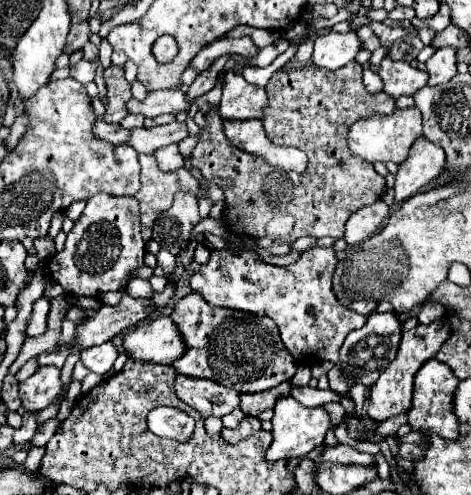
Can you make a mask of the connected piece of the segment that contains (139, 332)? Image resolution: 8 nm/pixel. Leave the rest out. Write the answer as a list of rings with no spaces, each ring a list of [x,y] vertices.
[[[159,315],[153,321],[133,329],[123,339],[123,347],[135,361],[163,365],[173,365],[173,361],[185,353],[181,333],[175,329],[175,323],[169,315]]]

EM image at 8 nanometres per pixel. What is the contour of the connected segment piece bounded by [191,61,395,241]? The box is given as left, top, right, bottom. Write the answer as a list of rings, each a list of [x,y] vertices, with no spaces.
[[[351,61],[345,67],[335,69],[335,71],[323,71],[321,67],[315,67],[313,63],[307,63],[303,69],[291,69],[291,71],[281,67],[269,79],[269,83],[265,87],[267,97],[269,97],[269,107],[263,115],[263,125],[267,129],[267,137],[273,145],[277,145],[277,143],[291,145],[291,147],[305,151],[309,157],[309,163],[303,173],[281,171],[277,167],[267,165],[257,155],[239,151],[237,147],[231,147],[231,143],[227,143],[227,137],[223,135],[223,131],[217,127],[217,121],[221,121],[221,115],[219,113],[207,115],[207,127],[205,127],[203,135],[199,137],[197,147],[191,153],[191,165],[195,169],[199,169],[201,175],[209,183],[215,183],[223,189],[223,193],[225,193],[223,217],[225,217],[225,225],[231,233],[235,233],[239,237],[247,235],[247,237],[259,239],[259,237],[265,237],[265,225],[273,217],[293,215],[295,225],[293,225],[291,235],[287,235],[283,239],[277,237],[275,241],[295,241],[297,237],[303,237],[303,235],[311,235],[315,239],[325,237],[325,235],[341,239],[343,227],[345,227],[345,221],[349,219],[349,215],[383,197],[385,177],[381,177],[373,169],[371,163],[355,157],[347,149],[347,131],[349,131],[349,125],[355,123],[357,119],[365,119],[371,115],[391,115],[395,111],[395,101],[383,91],[377,95],[367,93],[361,73],[363,73],[363,67],[355,61]]]

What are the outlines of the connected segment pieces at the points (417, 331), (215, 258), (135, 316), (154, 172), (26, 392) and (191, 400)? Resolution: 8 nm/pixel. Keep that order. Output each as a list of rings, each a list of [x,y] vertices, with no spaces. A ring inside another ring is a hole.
[[[437,319],[429,325],[417,325],[411,331],[403,333],[403,339],[399,343],[399,351],[397,357],[391,361],[391,365],[387,367],[387,371],[383,371],[383,375],[379,375],[379,379],[371,385],[371,395],[369,395],[369,405],[367,405],[367,415],[381,423],[387,417],[393,415],[401,415],[407,413],[411,407],[411,397],[413,397],[413,377],[419,371],[419,367],[433,359],[437,355],[437,351],[441,349],[441,345],[449,339],[451,335],[451,325],[447,323],[447,319]]]
[[[315,247],[311,251],[305,251],[301,259],[289,267],[265,263],[255,253],[235,255],[227,249],[211,249],[209,261],[193,273],[189,285],[213,307],[239,309],[273,319],[285,349],[291,351],[295,361],[335,363],[335,391],[341,397],[347,397],[347,391],[355,383],[341,373],[339,349],[347,333],[363,327],[367,317],[343,305],[333,293],[331,279],[335,267],[337,257],[331,247]]]
[[[167,283],[167,289],[163,293],[155,293],[151,299],[133,299],[131,295],[123,295],[119,305],[103,305],[95,317],[89,317],[85,323],[77,327],[77,335],[73,337],[73,343],[79,347],[91,347],[101,345],[105,341],[111,341],[121,331],[133,327],[141,319],[145,319],[153,305],[155,309],[163,309],[167,301],[175,293],[175,283]]]
[[[139,155],[139,163],[141,163],[141,189],[135,193],[135,199],[139,201],[141,207],[141,235],[145,241],[149,241],[155,219],[159,217],[159,213],[171,207],[173,195],[177,191],[197,193],[199,183],[183,167],[173,173],[159,171],[153,155]]]
[[[53,365],[39,367],[33,377],[19,383],[19,399],[25,411],[41,411],[53,403],[61,403],[67,389],[61,383],[61,371]]]
[[[177,375],[175,393],[183,403],[191,405],[197,413],[201,413],[201,417],[223,417],[239,407],[239,393],[211,379]]]

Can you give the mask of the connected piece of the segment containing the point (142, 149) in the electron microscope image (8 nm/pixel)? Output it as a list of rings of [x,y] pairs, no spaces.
[[[173,121],[173,123],[161,125],[161,127],[133,129],[127,143],[131,143],[131,147],[135,147],[137,153],[153,153],[155,149],[159,149],[163,145],[183,141],[187,135],[189,135],[187,125],[179,123],[179,121]]]

